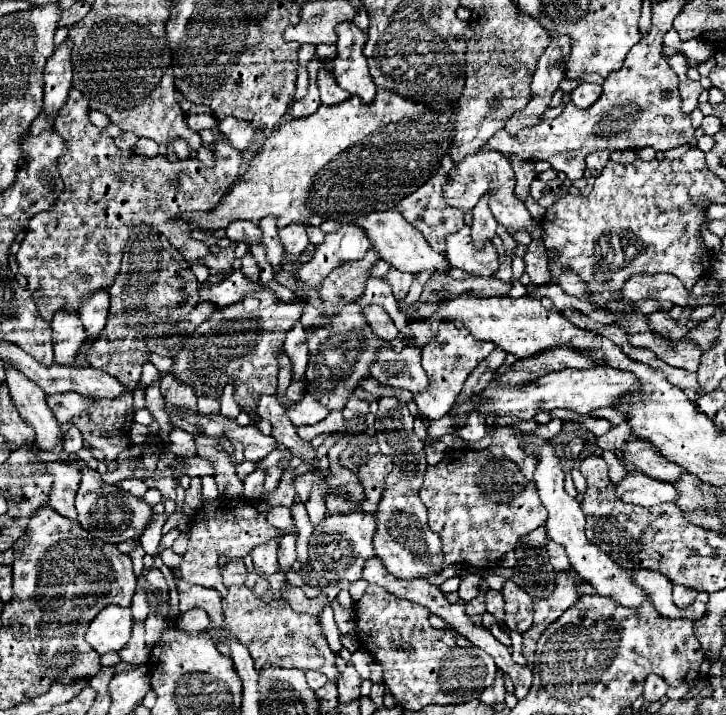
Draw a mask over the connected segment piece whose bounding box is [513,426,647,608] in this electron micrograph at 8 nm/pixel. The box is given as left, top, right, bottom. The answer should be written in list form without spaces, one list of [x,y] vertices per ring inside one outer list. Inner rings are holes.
[[[515,428],[515,434],[521,438],[523,442],[523,450],[529,454],[533,454],[537,458],[537,468],[535,468],[535,484],[537,484],[537,492],[539,492],[539,498],[543,502],[543,506],[547,508],[549,516],[547,516],[547,536],[549,540],[561,544],[565,550],[567,550],[567,556],[569,556],[569,562],[571,566],[579,572],[579,576],[583,576],[585,582],[589,582],[599,596],[615,596],[615,600],[619,600],[621,604],[627,604],[627,606],[639,606],[643,600],[645,600],[645,590],[635,586],[629,578],[629,572],[619,568],[605,552],[601,552],[595,544],[591,544],[585,536],[585,516],[579,508],[579,502],[575,498],[571,498],[565,488],[563,488],[563,480],[565,480],[565,472],[561,468],[561,458],[555,454],[555,448],[549,440],[537,436],[537,434],[527,434],[519,428]]]

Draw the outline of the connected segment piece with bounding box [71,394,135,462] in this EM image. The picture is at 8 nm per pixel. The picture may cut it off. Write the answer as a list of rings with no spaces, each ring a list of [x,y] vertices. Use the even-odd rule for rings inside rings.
[[[125,394],[115,400],[95,400],[91,412],[83,412],[83,416],[71,420],[71,424],[81,430],[91,448],[103,452],[105,462],[113,462],[131,446],[129,430],[133,412],[133,398]]]

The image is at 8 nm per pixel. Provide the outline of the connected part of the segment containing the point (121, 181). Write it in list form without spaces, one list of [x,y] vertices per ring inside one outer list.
[[[71,88],[67,104],[63,106],[63,112],[59,112],[59,120],[55,120],[55,132],[65,140],[65,146],[67,146],[67,154],[57,160],[65,190],[61,192],[61,196],[55,200],[55,204],[49,210],[39,212],[37,216],[29,220],[25,238],[15,256],[19,264],[17,282],[19,286],[31,290],[33,300],[40,312],[40,318],[47,322],[52,321],[57,308],[61,308],[63,304],[83,304],[89,300],[89,296],[93,296],[99,290],[107,290],[113,284],[119,272],[119,264],[121,264],[129,234],[139,224],[147,224],[155,228],[157,232],[165,234],[165,238],[189,262],[197,280],[201,284],[207,282],[209,270],[201,262],[205,262],[205,256],[211,250],[207,244],[191,238],[191,232],[189,232],[191,228],[187,226],[185,216],[197,210],[213,208],[223,198],[223,194],[231,188],[231,184],[235,182],[243,166],[243,154],[231,146],[225,134],[219,134],[215,142],[217,164],[213,168],[205,166],[195,156],[189,156],[187,160],[179,158],[171,162],[167,156],[145,158],[129,150],[119,150],[113,138],[109,138],[103,128],[97,128],[89,122],[87,112],[89,112],[87,100],[83,100],[83,96],[75,88]]]

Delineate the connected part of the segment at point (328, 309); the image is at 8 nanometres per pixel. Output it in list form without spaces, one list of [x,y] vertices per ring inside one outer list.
[[[369,248],[361,260],[341,264],[319,286],[319,298],[323,304],[323,316],[337,316],[347,304],[357,302],[363,296],[365,282],[371,268],[381,260],[375,248]]]

